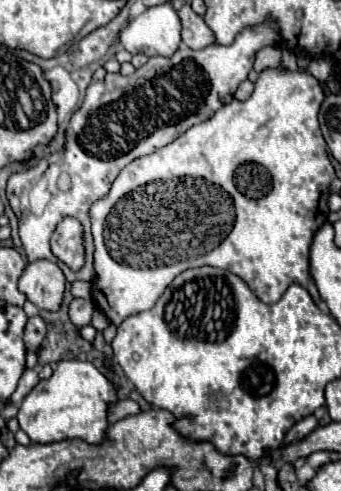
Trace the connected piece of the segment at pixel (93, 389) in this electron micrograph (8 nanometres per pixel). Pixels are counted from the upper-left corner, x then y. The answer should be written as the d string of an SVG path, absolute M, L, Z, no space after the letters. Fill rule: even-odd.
M60 360L48 380L40 380L18 408L20 428L32 442L48 444L80 438L88 444L100 444L108 430L108 404L118 402L114 382L88 360Z

